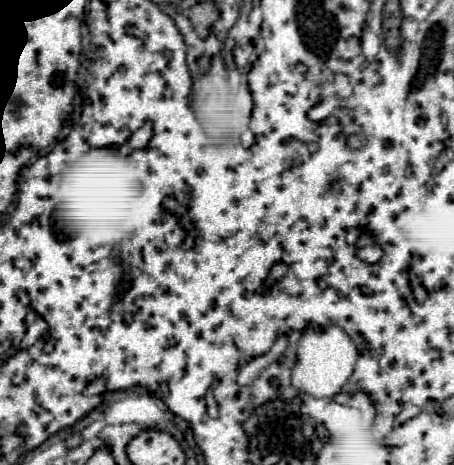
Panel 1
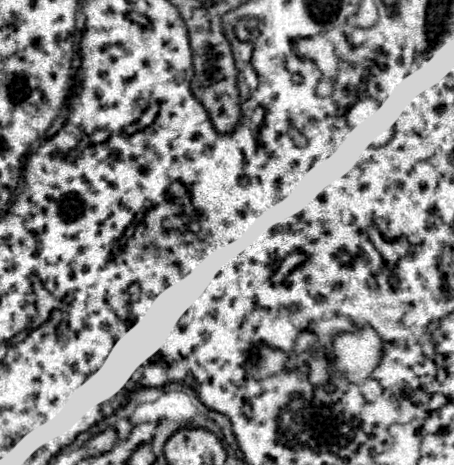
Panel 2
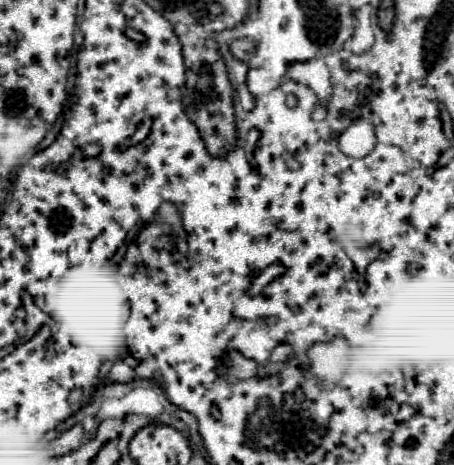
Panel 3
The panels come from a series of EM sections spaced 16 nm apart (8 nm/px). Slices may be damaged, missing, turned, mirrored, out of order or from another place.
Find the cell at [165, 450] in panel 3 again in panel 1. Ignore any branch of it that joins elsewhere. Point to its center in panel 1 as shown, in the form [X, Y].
[154, 455]

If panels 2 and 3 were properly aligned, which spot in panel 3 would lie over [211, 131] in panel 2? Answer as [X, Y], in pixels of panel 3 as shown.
[204, 151]

